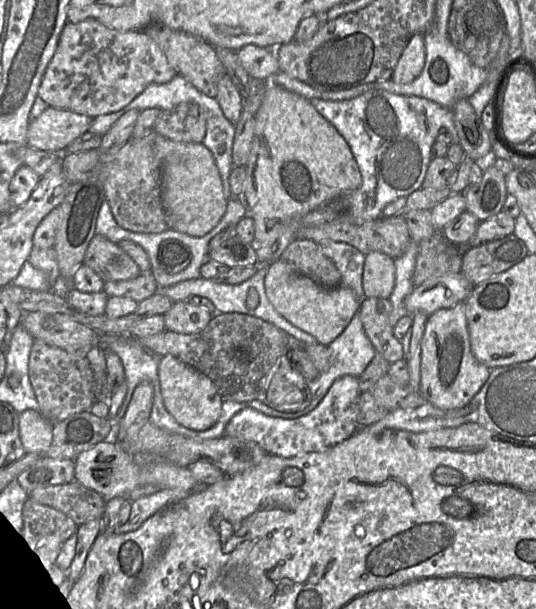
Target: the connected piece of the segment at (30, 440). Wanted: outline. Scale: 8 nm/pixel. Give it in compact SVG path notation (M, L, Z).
M26 410L19 414L19 436L25 453L42 456L50 447L52 427L38 410Z

